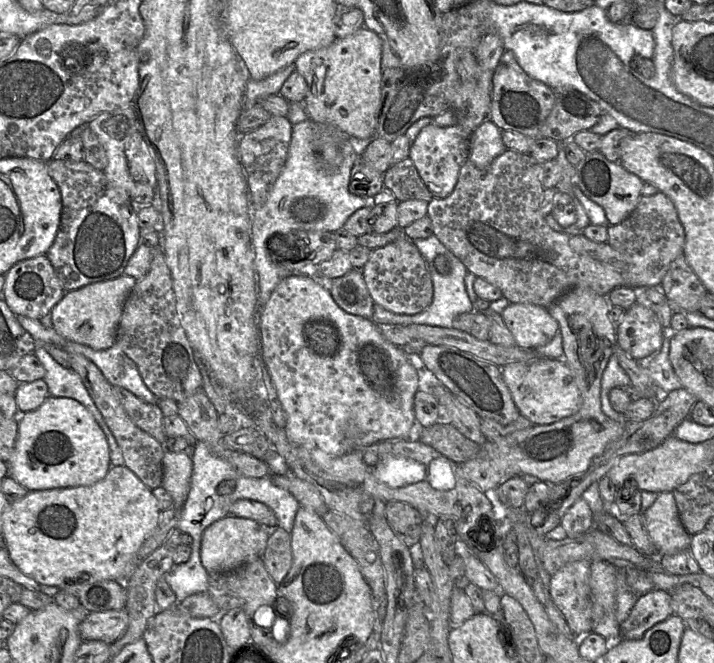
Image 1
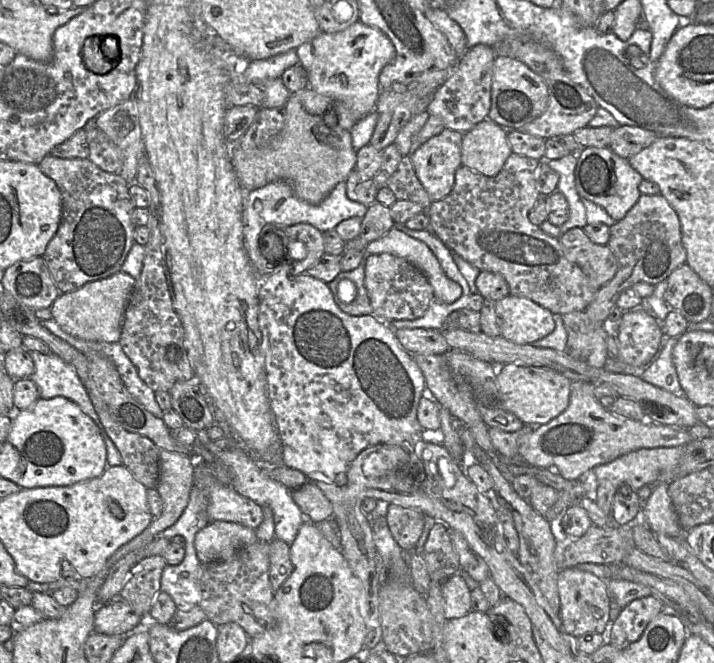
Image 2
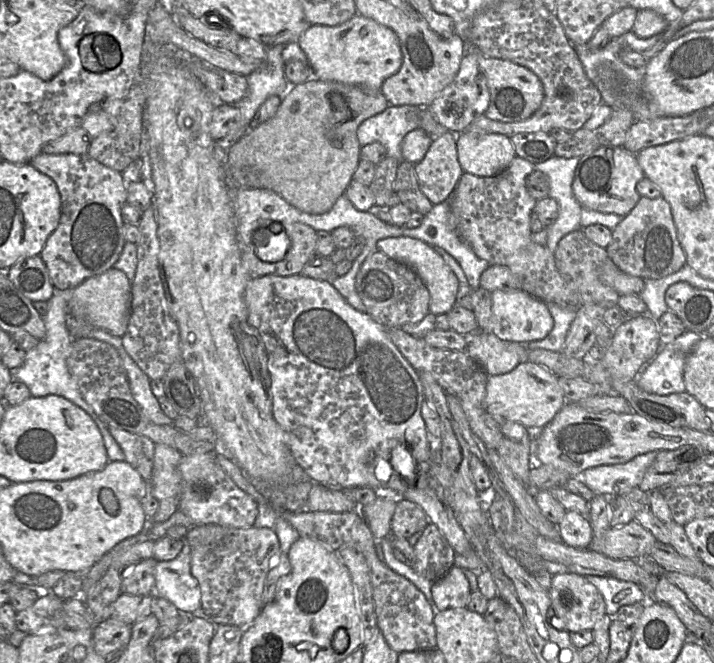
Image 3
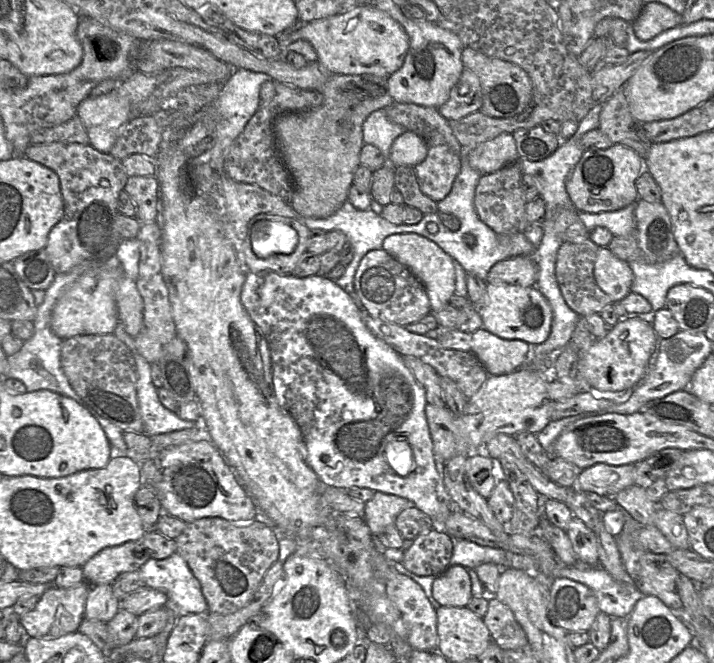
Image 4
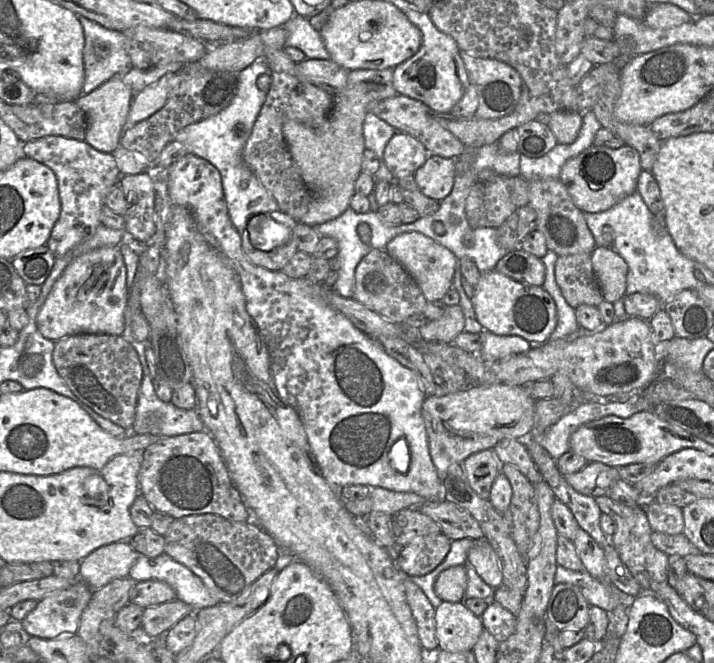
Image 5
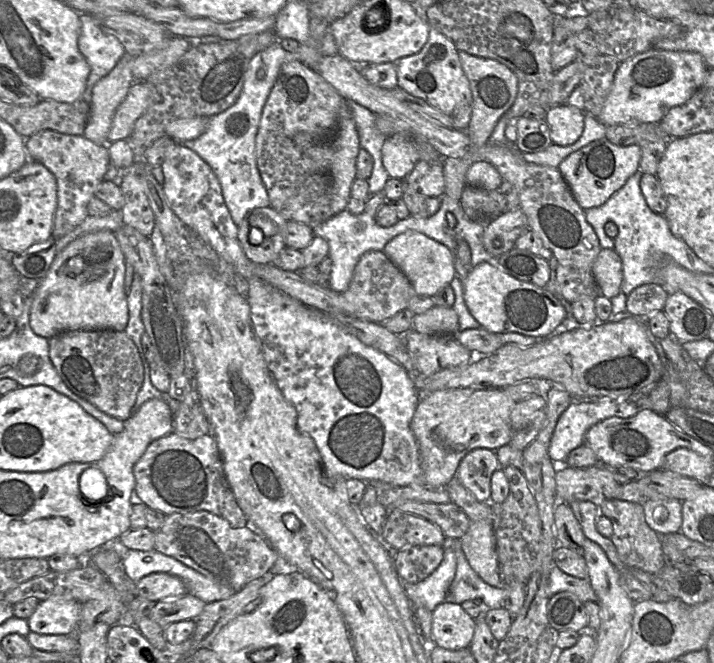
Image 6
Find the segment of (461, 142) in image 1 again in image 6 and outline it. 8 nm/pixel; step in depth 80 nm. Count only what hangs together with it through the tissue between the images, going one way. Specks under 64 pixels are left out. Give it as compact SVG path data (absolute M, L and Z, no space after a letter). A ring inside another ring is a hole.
M419 161L404 180L418 194L440 198L445 193L443 169L443 163Z

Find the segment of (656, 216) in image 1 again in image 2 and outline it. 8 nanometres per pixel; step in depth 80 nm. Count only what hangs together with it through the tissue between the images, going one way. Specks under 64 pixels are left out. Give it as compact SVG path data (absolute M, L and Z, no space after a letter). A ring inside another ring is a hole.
M641 194L627 214L609 227L608 247L618 263L614 278L600 288L585 312L595 324L603 324L620 294L638 282L656 285L686 262L679 218L661 194Z

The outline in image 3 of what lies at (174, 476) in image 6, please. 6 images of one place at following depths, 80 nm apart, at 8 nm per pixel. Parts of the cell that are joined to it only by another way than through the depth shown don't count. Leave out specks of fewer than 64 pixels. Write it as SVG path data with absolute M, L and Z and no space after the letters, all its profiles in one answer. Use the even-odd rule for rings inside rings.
M212 453L183 455L179 469L182 475L182 492L178 510L187 515L194 525L218 524L239 529L254 526L258 516L256 500L237 487L216 463Z

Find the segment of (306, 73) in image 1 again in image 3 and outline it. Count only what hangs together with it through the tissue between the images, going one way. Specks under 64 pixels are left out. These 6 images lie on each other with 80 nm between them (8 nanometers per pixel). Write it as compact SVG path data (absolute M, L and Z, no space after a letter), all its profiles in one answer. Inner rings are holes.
M359 13L337 26L310 25L297 42L307 57L312 76L325 81L381 89L383 82L398 72L403 62L396 33Z

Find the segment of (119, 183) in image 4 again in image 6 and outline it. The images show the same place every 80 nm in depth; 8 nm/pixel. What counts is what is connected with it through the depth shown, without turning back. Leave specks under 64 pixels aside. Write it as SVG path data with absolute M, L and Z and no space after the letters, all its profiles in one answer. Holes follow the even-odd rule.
M44 130L25 139L29 159L44 165L56 178L57 207L52 238L58 240L75 229L88 216L87 205L111 165L107 146L100 146L84 135L68 135Z

